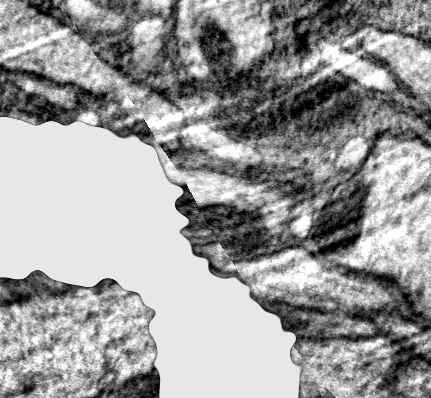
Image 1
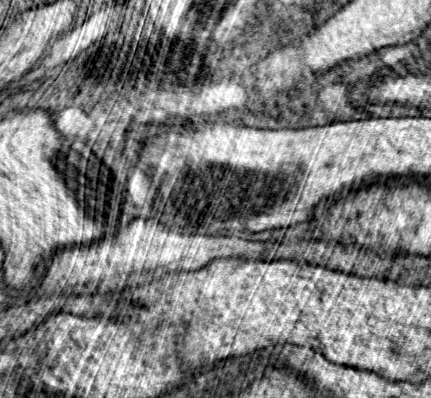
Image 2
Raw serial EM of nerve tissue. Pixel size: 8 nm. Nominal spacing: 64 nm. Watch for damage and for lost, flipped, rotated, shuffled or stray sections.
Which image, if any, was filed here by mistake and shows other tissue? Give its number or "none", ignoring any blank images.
none

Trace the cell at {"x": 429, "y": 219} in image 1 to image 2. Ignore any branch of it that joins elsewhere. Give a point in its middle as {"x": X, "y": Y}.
{"x": 29, "y": 188}

